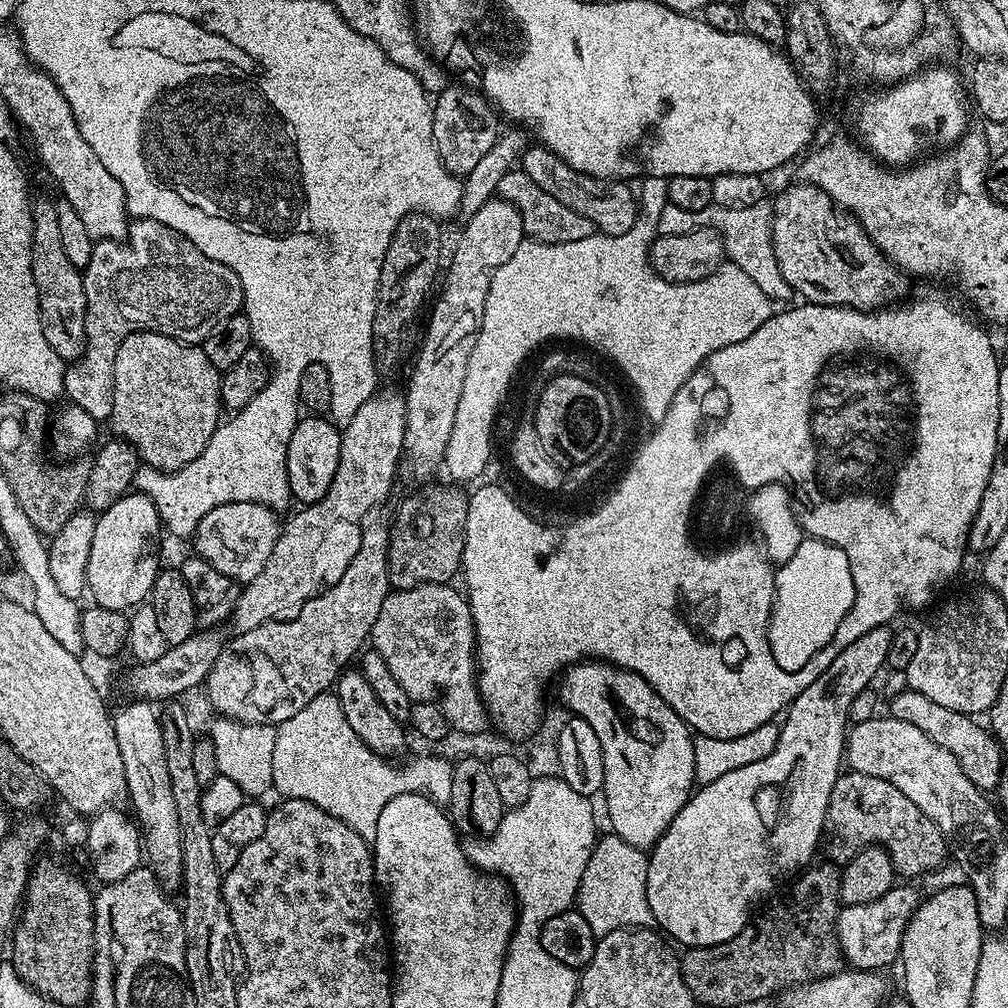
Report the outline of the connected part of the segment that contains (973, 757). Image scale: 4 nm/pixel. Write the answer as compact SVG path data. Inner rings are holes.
M903 690L892 700L890 715L898 718L902 722L910 722L910 726L918 726L922 734L926 734L938 746L950 750L954 758L958 758L958 766L978 786L981 790L995 790L1000 781L1000 773L1005 771L1005 753L1000 751L1000 745L996 743L995 737L983 723L979 724L979 719L973 718L967 712L955 712L946 710L946 706L938 706L938 702L930 702L926 694L918 694L911 690Z

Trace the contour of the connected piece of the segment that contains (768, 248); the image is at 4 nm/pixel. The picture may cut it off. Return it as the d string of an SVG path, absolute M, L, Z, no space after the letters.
M767 199L759 200L754 206L745 206L743 210L726 210L717 204L711 204L706 210L681 210L673 204L662 206L662 215L658 217L657 236L674 238L677 234L690 234L690 230L712 228L722 238L725 257L737 264L750 278L754 278L758 290L766 294L773 302L793 299L790 285L782 278L778 270L778 258L772 245L772 204Z

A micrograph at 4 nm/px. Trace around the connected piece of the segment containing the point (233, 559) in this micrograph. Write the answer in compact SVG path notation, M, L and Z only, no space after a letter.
M230 502L222 506L214 506L206 518L198 522L194 533L196 540L195 555L210 562L214 570L226 574L226 578L243 586L262 571L270 554L274 551L274 542L278 542L282 520L272 509L254 502Z

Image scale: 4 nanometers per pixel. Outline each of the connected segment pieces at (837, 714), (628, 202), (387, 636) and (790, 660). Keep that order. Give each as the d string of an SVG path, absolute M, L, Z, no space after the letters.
M888 626L875 628L862 634L862 638L854 638L854 642L850 642L850 646L846 646L846 650L842 650L842 654L838 654L838 658L834 658L834 662L830 662L826 671L818 674L818 678L814 678L814 682L810 682L810 686L806 686L806 690L802 690L802 694L798 694L798 698L794 698L794 702L788 705L786 715L780 724L780 737L774 750L770 754L766 754L766 758L762 758L762 762L750 762L750 766L742 766L742 770L730 770L730 774L725 774L723 778L718 778L709 784L699 785L689 796L688 801L684 803L682 810L678 810L674 822L664 831L659 842L652 847L648 856L646 899L650 904L650 910L653 911L655 923L673 941L676 939L678 943L684 944L685 949L718 946L718 942L730 942L730 938L734 938L734 934L738 934L749 924L748 907L751 904L756 904L763 896L770 895L791 872L799 873L813 863L812 855L815 854L816 847L820 844L820 835L823 832L825 835L826 832L830 794L834 790L834 782L842 775L842 765L845 763L844 746L846 733L850 727L848 722L850 705L857 694L862 694L862 690L870 687L873 683L872 679L879 674L880 667L883 669L887 665L887 652L893 644L894 635L893 629L890 629L891 627Z
M543 146L525 148L519 158L518 167L520 171L530 174L530 179L539 188L546 190L546 194L558 198L558 202L562 202L562 206L570 206L570 210L582 214L582 218L590 218L590 222L596 224L597 233L617 236L626 234L626 230L630 230L630 226L634 226L638 215L638 196L633 189L632 192L628 189L627 183L618 180L600 180L596 176L582 174L578 170L574 170L574 166L570 166L565 160L558 158L558 154L554 154Z
M451 583L446 584L419 584L413 588L398 588L389 591L388 596L382 602L382 610L378 610L378 619L372 627L370 637L371 647L378 654L382 654L386 666L390 666L390 674L394 674L394 682L398 682L398 686L402 686L402 690L406 690L406 694L412 701L417 704L422 702L430 702L436 704L442 710L442 714L446 714L449 729L465 732L466 735L472 736L475 732L484 732L490 728L490 717L484 710L484 703L480 701L480 689L478 687L478 657L476 655L476 627L472 621L472 611L468 605L468 597L459 587L453 586Z
M806 542L800 546L800 552L790 556L786 562L780 580L778 592L768 588L768 616L765 616L764 636L772 636L768 650L774 650L780 670L786 676L800 676L824 648L836 644L840 628L850 612L852 588L848 568L853 568L856 558L849 554L840 554L818 542Z

